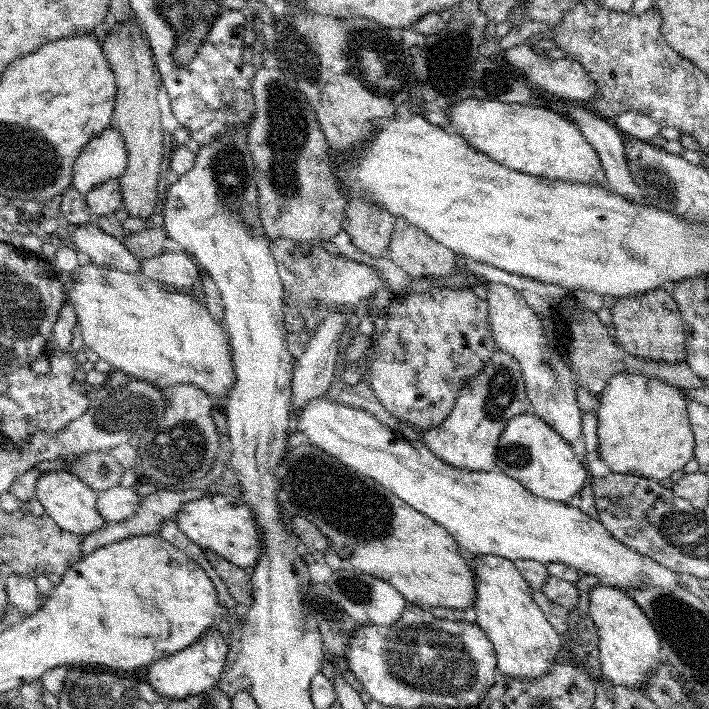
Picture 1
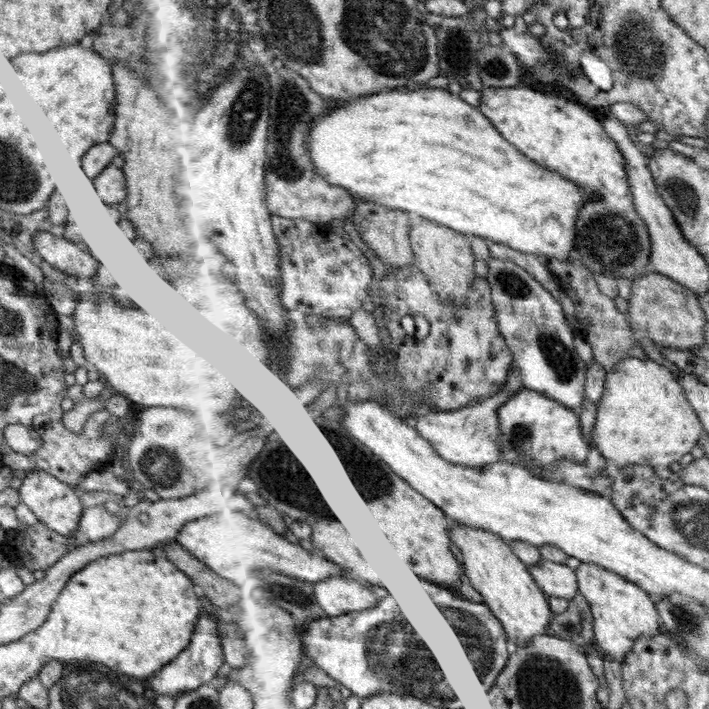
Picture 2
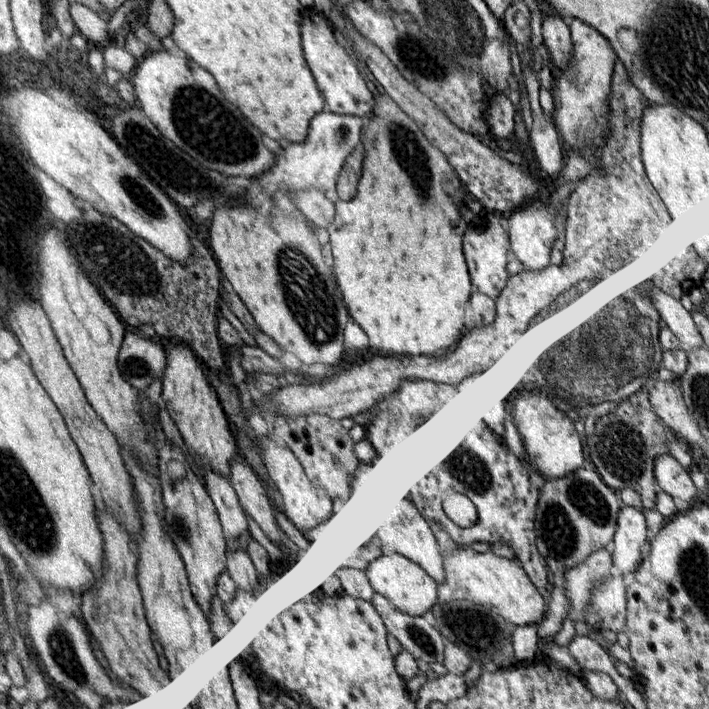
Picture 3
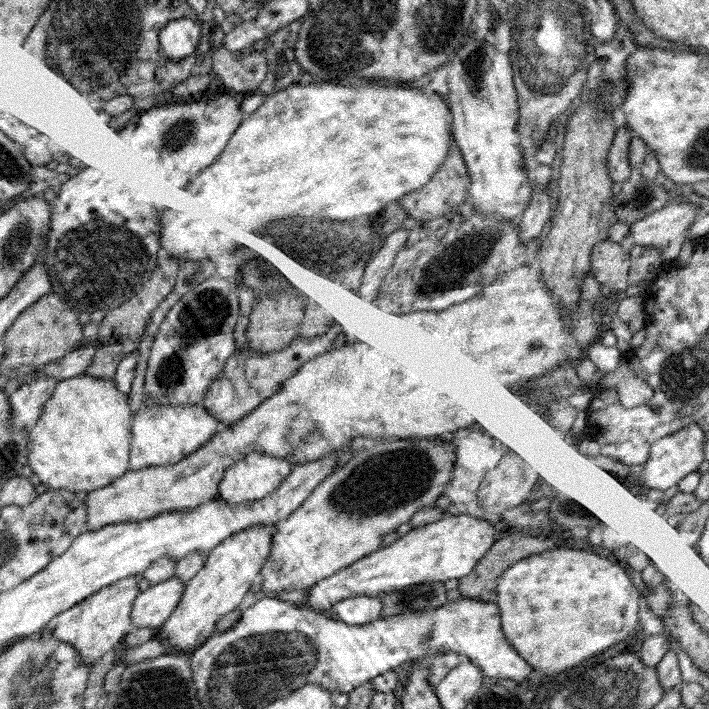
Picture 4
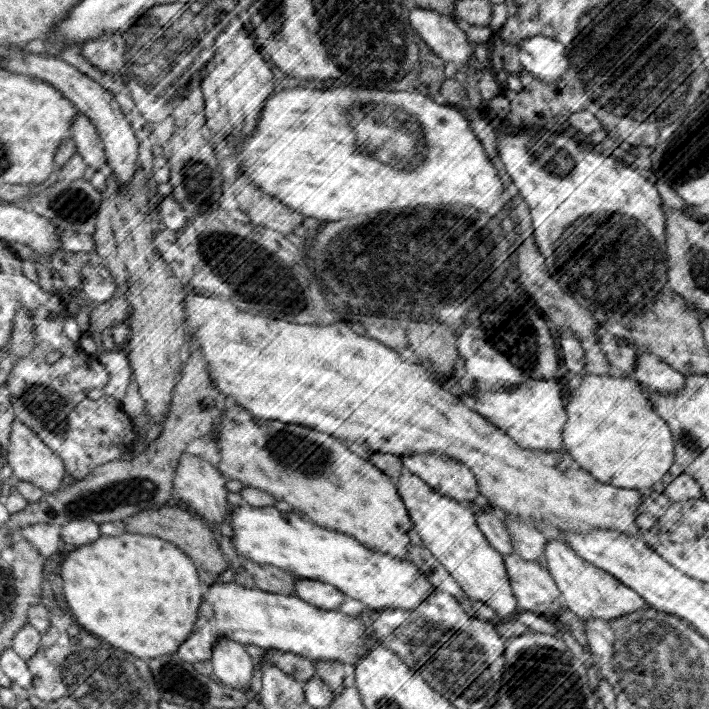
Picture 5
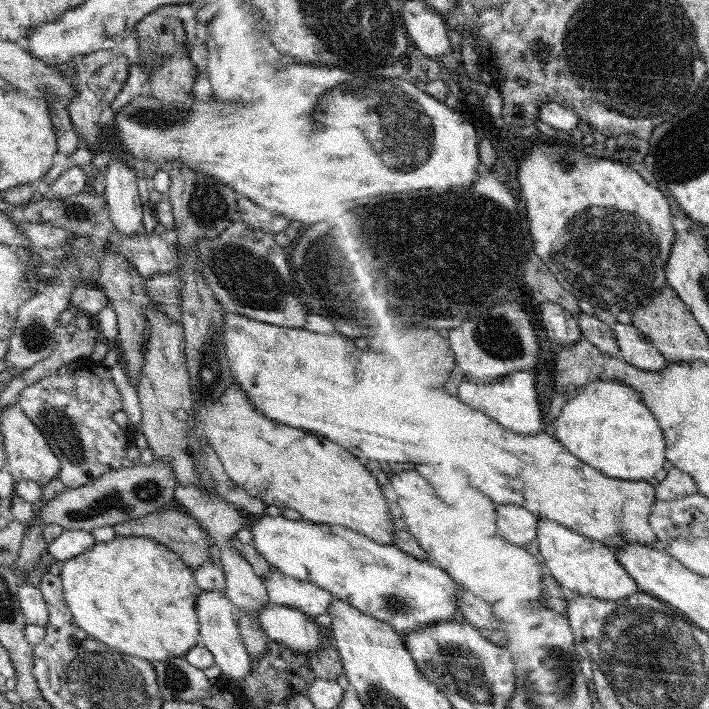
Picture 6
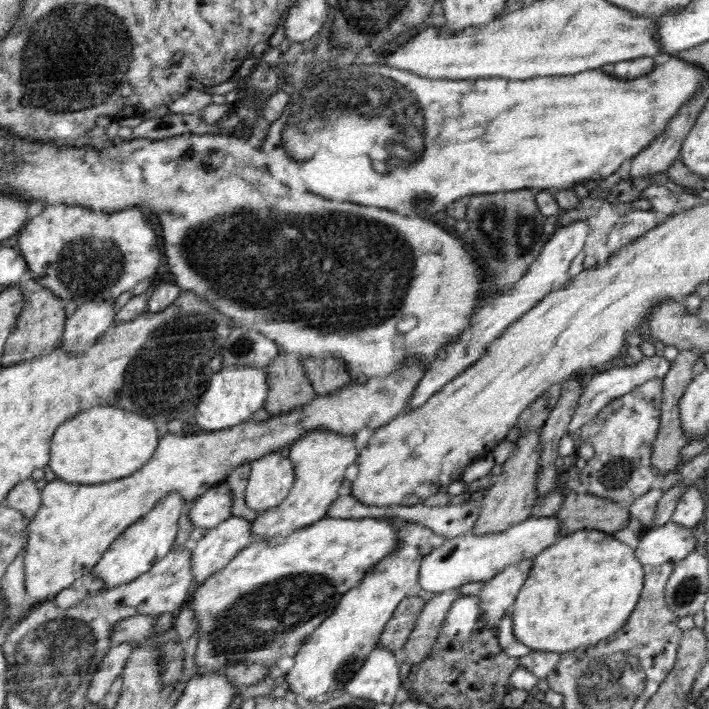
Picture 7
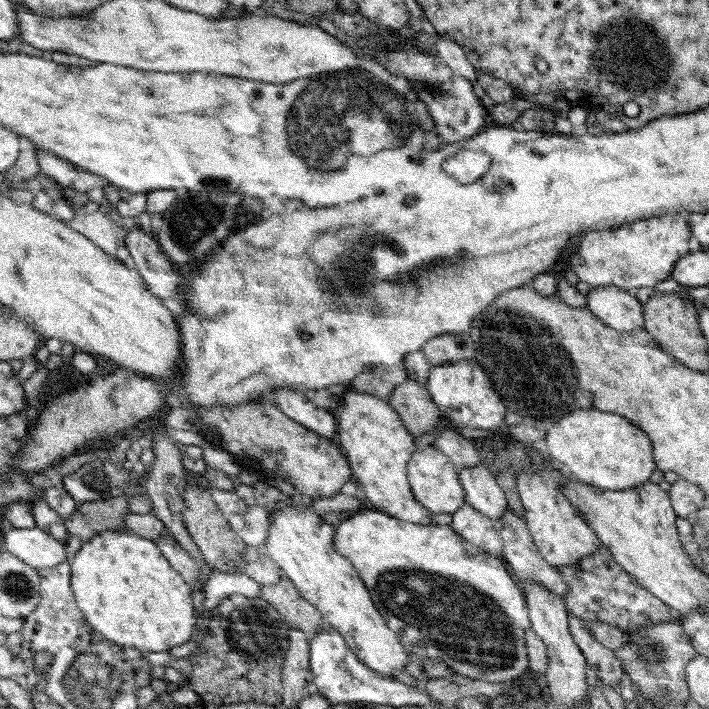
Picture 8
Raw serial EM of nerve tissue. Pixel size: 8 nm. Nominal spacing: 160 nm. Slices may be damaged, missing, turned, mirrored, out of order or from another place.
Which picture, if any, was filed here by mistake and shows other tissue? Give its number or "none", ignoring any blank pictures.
3

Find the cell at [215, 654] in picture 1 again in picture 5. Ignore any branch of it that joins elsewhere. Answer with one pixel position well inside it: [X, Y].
[461, 658]

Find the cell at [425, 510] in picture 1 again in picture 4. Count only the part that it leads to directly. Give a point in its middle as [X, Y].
[93, 558]

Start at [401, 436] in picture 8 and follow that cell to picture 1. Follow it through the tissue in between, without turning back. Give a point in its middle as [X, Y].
[528, 649]

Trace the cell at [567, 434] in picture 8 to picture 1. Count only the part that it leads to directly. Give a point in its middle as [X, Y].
[643, 429]

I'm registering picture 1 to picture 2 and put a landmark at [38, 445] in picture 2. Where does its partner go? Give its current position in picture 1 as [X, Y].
[47, 430]

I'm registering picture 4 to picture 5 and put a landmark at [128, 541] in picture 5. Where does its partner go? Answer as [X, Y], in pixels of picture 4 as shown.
[570, 554]

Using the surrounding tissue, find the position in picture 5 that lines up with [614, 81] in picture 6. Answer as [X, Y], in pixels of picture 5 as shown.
[617, 87]

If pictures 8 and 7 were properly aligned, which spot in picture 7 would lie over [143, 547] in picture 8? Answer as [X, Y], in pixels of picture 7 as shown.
[565, 547]

